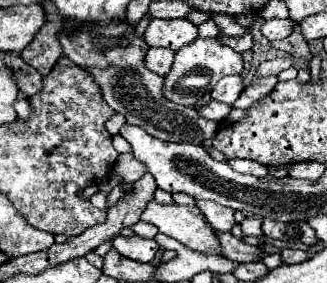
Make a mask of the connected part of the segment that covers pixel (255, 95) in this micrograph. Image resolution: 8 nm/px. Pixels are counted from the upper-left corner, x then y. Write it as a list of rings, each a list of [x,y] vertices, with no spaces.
[[[263,77],[263,79],[259,79],[255,85],[249,85],[243,91],[243,95],[233,103],[233,107],[235,109],[237,107],[251,107],[253,103],[257,103],[257,101],[265,99],[267,95],[271,95],[275,85],[277,85],[277,77]]]

